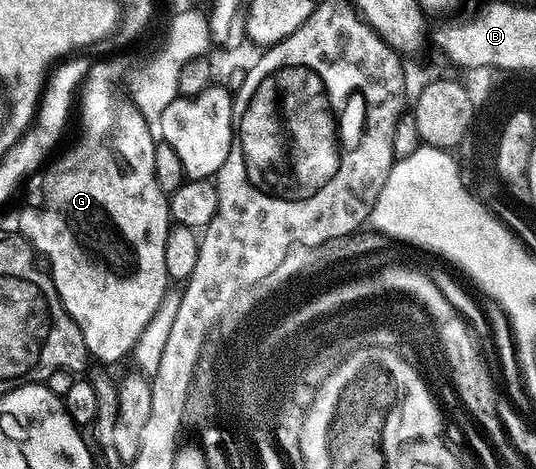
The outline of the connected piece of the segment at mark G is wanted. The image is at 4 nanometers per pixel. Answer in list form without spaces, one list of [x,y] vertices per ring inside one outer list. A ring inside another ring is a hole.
[[[96,61],[91,64],[87,80],[82,86],[82,96],[80,99],[80,105],[82,101],[83,127],[80,141],[70,151],[66,152],[65,155],[60,156],[58,159],[56,157],[52,162],[49,162],[47,166],[43,168],[42,174],[44,173],[44,176],[42,176],[40,179],[40,204],[38,204],[37,207],[24,207],[21,209],[20,228],[18,228],[19,234],[23,236],[23,238],[27,239],[28,242],[32,244],[33,248],[35,248],[35,250],[39,252],[41,256],[43,256],[43,258],[44,255],[46,258],[48,258],[48,264],[46,263],[46,267],[52,276],[52,284],[56,287],[56,292],[62,301],[62,305],[66,309],[66,313],[70,313],[72,320],[76,322],[77,325],[79,325],[79,327],[82,329],[82,337],[86,341],[86,349],[88,350],[89,356],[91,356],[93,360],[101,359],[101,361],[104,363],[116,363],[119,361],[119,359],[127,360],[129,356],[131,356],[132,350],[136,348],[136,343],[139,341],[139,338],[142,337],[143,331],[148,325],[150,325],[150,321],[154,317],[158,308],[162,305],[165,295],[169,294],[170,291],[170,287],[168,287],[170,286],[170,280],[168,277],[168,270],[166,269],[166,241],[168,240],[168,232],[170,230],[170,216],[168,213],[169,196],[164,192],[164,190],[162,190],[162,188],[160,188],[158,181],[154,177],[154,149],[156,148],[157,140],[150,133],[150,129],[147,127],[147,121],[144,119],[142,113],[138,110],[135,104],[132,103],[132,100],[126,97],[123,90],[120,92],[119,89],[116,88],[116,83],[114,80],[112,80],[115,75],[115,69],[112,68],[108,63],[97,63]]]

